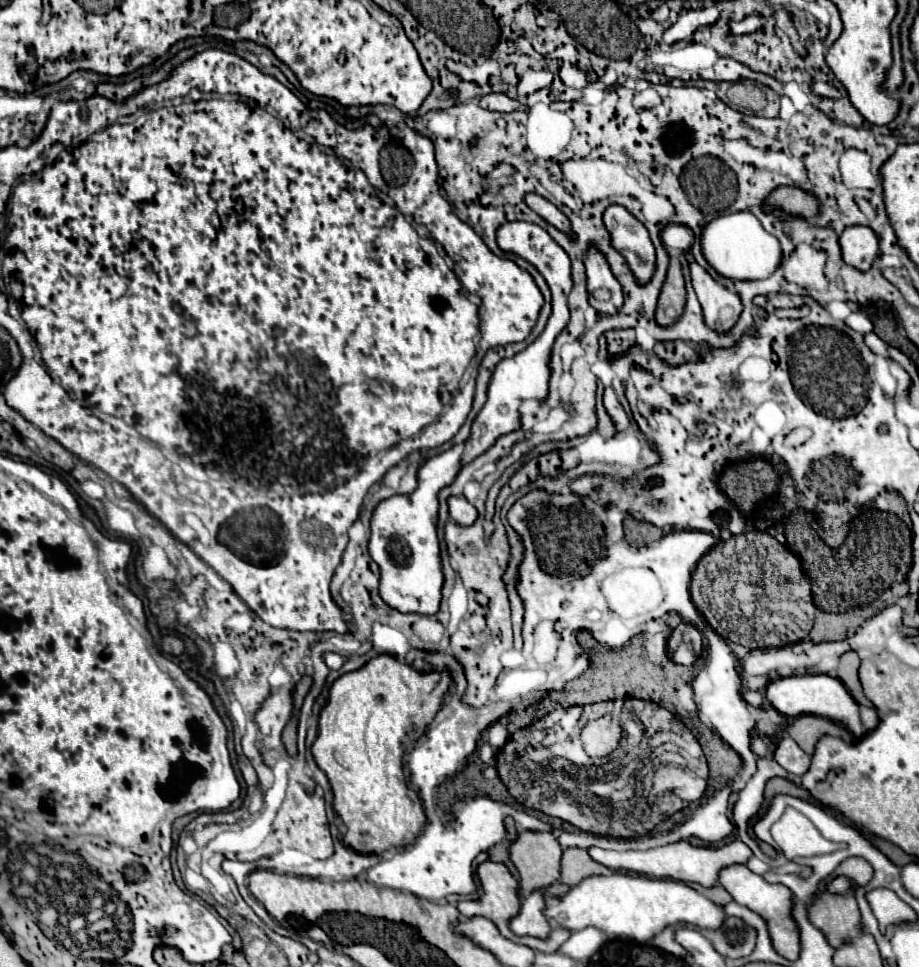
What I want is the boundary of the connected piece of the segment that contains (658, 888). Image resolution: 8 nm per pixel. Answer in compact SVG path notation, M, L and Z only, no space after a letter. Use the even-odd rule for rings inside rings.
M623 872L583 878L583 882L573 886L561 900L551 900L545 916L557 920L557 924L571 932L593 926L601 932L625 936L641 944L649 944L663 928L671 924L693 924L697 928L719 930L727 918L721 908L683 882L629 876Z

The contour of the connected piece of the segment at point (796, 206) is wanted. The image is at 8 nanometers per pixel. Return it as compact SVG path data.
M795 186L775 188L775 190L767 196L765 204L767 204L771 210L779 208L779 210L783 210L783 212L787 212L787 214L801 216L801 218L805 218L805 220L813 220L813 218L817 216L817 212L819 212L819 200L817 200L813 194L803 192L803 190L795 188Z

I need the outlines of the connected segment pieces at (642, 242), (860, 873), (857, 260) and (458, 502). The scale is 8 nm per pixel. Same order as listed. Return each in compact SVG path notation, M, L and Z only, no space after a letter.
M617 204L605 210L603 220L611 234L611 246L625 258L635 282L645 286L655 274L655 246L647 228Z
M847 858L841 866L841 876L851 878L855 886L867 886L873 878L873 868L863 858Z
M865 226L845 228L843 234L839 236L839 248L843 262L859 272L867 272L875 258L879 256L877 236L873 236L873 230Z
M451 496L449 500L449 514L451 514L451 520L455 520L457 524L461 524L461 526L471 526L471 524L475 524L475 520L477 520L477 510L475 510L475 506L473 504L469 504L467 502L467 498L457 498L457 496Z

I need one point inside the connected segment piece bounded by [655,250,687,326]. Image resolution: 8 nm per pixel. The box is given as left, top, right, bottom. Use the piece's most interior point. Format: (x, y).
(672, 300)

